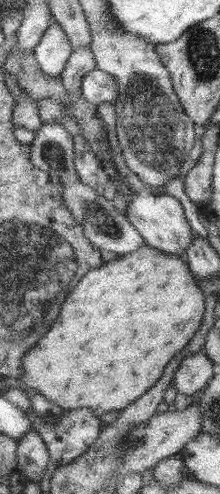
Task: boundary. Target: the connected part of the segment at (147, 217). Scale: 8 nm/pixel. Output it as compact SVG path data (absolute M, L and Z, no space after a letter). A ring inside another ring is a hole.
M138 193L137 196L127 201L125 216L131 224L137 227L146 244L151 248L159 248L163 252L186 257L186 249L194 241L194 230L190 222L187 222L185 210L183 210L181 201L178 198L168 194Z

